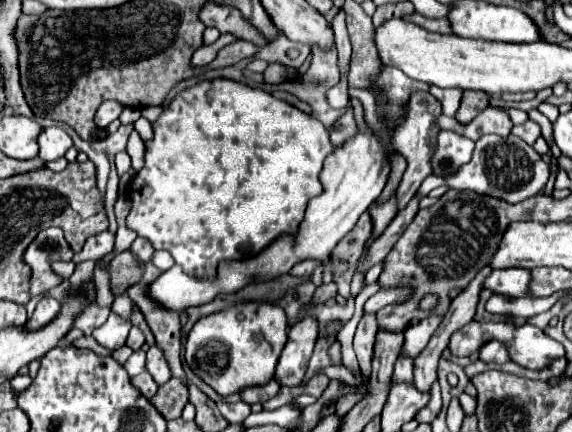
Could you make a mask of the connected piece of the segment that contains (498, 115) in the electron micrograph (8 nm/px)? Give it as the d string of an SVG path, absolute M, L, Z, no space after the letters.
M491 106L488 109L484 109L482 113L478 113L474 117L472 123L468 125L460 125L456 119L450 119L446 115L442 115L438 119L438 123L442 125L442 129L452 129L452 131L458 131L460 135L476 141L478 137L482 137L485 134L496 134L506 137L510 135L510 129L512 129L512 121L508 117L506 111L502 109L492 109Z

